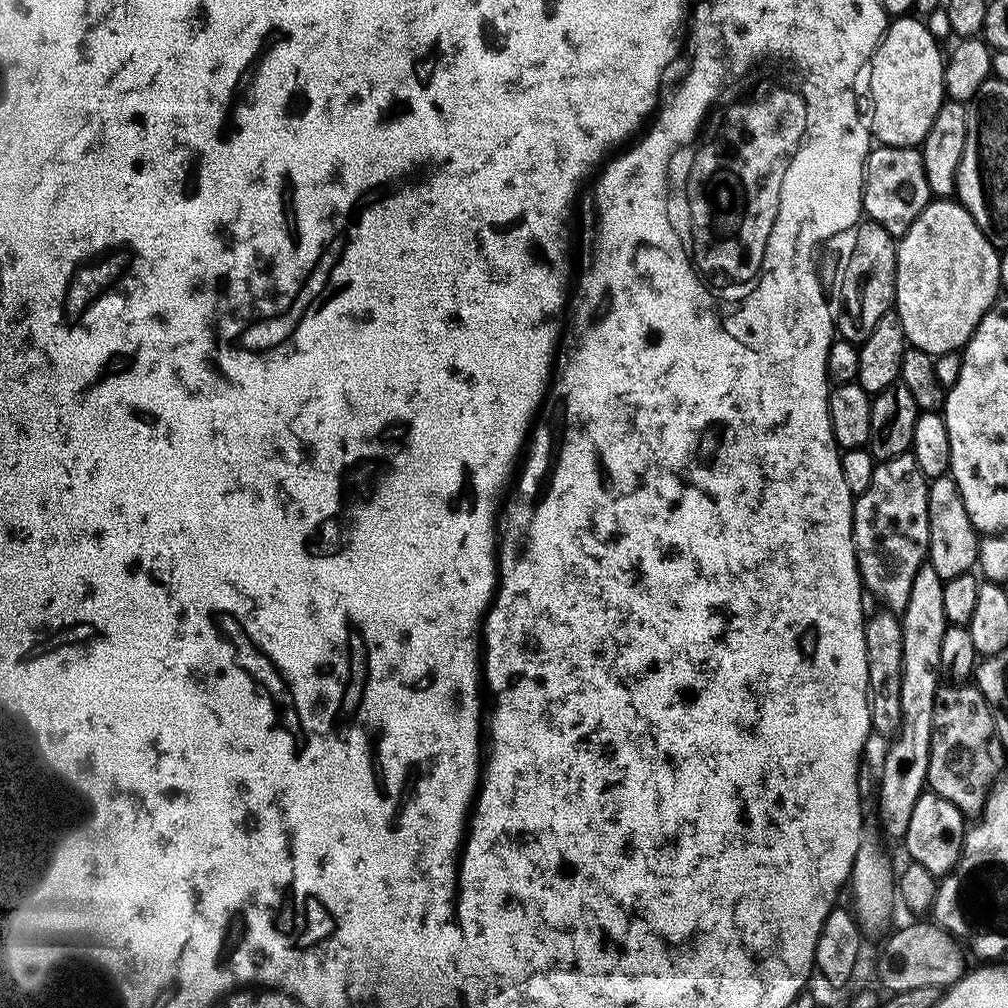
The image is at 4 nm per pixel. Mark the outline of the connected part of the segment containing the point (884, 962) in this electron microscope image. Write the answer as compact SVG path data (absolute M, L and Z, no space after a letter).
M912 922L909 928L900 928L888 940L888 945L884 948L884 953L878 956L878 980L888 987L889 993L901 992L902 990L914 990L914 986L934 986L941 990L956 984L969 971L970 965L964 957L964 952L960 949L960 944L953 933L947 932L935 922Z

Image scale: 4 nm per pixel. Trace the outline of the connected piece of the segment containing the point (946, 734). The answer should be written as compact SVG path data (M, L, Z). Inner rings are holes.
M953 684L936 689L926 781L931 791L946 798L946 802L954 802L965 818L979 817L988 793L1005 771L1004 752L1006 748L996 733L992 707L979 688Z

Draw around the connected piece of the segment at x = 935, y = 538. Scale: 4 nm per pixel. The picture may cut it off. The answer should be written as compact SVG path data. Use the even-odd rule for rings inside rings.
M951 475L935 477L928 485L928 554L927 563L938 570L938 578L942 581L958 578L958 574L972 572L977 567L976 559L980 549L981 537L970 522L970 514L966 514L966 502L962 502L962 494L958 490Z

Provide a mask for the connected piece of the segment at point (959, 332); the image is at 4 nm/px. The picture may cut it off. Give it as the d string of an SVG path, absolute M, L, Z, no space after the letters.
M936 198L929 202L896 245L894 310L902 322L905 341L933 358L947 352L960 352L979 326L981 318L992 311L1001 295L1000 255L963 204L952 198Z

